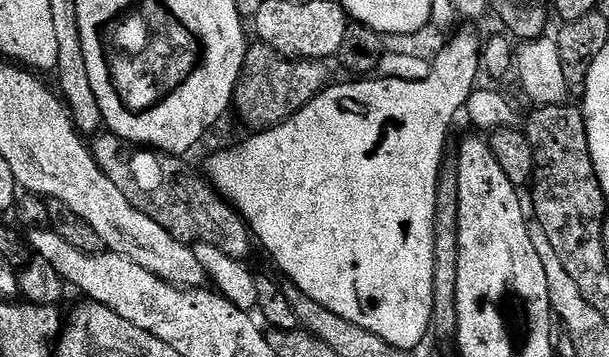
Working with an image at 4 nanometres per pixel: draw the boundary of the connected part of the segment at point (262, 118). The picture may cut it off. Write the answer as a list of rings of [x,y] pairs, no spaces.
[[[256,41],[249,46],[244,53],[244,64],[240,70],[240,76],[236,82],[236,94],[234,96],[234,111],[240,114],[240,119],[248,129],[267,129],[276,127],[279,123],[285,123],[291,115],[298,114],[315,95],[320,94],[329,86],[328,71],[323,62],[310,59],[287,59],[278,54],[273,47]]]

